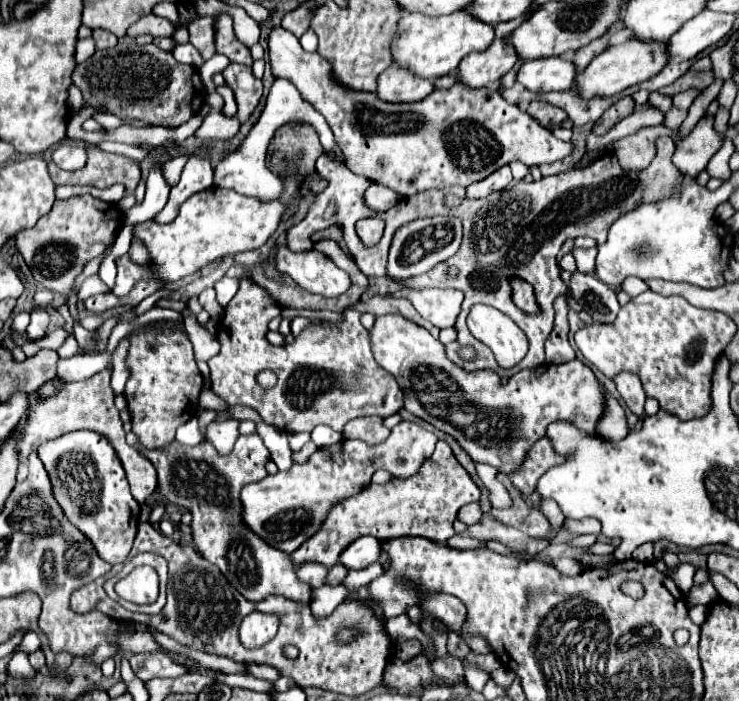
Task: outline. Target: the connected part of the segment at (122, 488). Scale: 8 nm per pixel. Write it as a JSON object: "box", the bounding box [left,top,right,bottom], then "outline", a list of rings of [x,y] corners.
{"box":[38,432,140,564],"outline":[[[70,432],[42,444],[38,448],[38,458],[50,476],[54,498],[62,506],[68,522],[90,538],[98,556],[108,564],[124,562],[136,536],[140,504],[130,494],[124,468],[110,442],[96,432]]]}

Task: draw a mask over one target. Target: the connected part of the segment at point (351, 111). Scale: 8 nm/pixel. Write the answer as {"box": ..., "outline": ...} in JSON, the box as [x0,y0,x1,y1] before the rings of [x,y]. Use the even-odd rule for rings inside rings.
{"box":[268,26,574,198],"outline":[[[282,26],[272,28],[268,36],[268,50],[272,74],[276,78],[288,78],[300,90],[300,94],[326,118],[338,146],[346,156],[346,166],[354,174],[388,186],[404,198],[420,194],[422,190],[442,190],[456,184],[466,188],[510,162],[540,166],[564,160],[574,150],[572,142],[558,140],[550,130],[544,130],[534,118],[530,118],[530,114],[522,112],[516,104],[508,104],[496,88],[492,92],[492,88],[466,88],[462,84],[454,84],[448,90],[434,90],[420,102],[388,104],[378,100],[376,94],[354,92],[338,86],[330,76],[330,64],[318,54],[304,52],[298,38]]]}

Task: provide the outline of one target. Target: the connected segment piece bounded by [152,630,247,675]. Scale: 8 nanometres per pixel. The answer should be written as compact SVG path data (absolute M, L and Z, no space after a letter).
M152 630L152 632L154 632L154 638L156 638L162 646L172 648L172 651L178 652L179 654L182 654L182 656L194 658L203 666L219 669L225 673L247 675L246 669L242 663L236 663L226 657L216 656L214 654L208 654L206 652L194 650L193 648L188 648L188 646L184 646L182 644L178 644L178 642L174 642L174 640L170 640L168 636L164 636L164 634L156 632L156 630Z

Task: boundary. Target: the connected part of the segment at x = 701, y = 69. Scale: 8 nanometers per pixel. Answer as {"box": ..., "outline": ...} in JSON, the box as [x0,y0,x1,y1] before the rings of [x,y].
{"box":[662,56,714,96],"outline":[[[704,56],[704,58],[696,60],[682,78],[678,78],[670,86],[662,88],[662,92],[668,94],[668,96],[674,96],[674,94],[678,94],[682,90],[688,90],[692,86],[694,88],[706,88],[706,86],[712,84],[712,80],[714,80],[714,72],[712,72],[712,66],[710,66],[710,58]]]}

